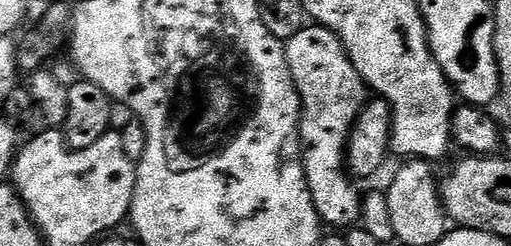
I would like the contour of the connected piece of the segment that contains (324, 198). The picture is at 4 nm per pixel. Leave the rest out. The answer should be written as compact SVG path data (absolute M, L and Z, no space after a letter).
M304 25L300 33L285 40L286 60L296 85L296 93L302 102L302 116L298 132L302 138L302 168L306 174L306 184L312 193L312 201L319 219L330 229L349 229L361 220L362 195L357 191L355 180L348 174L346 162L346 142L359 112L368 102L368 88L360 73L346 55L342 42L327 27Z

